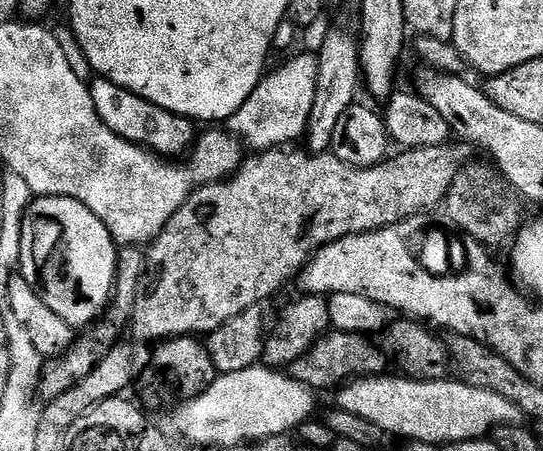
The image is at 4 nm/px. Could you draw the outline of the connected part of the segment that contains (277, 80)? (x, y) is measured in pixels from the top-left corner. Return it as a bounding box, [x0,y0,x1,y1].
[227,53,319,151]

